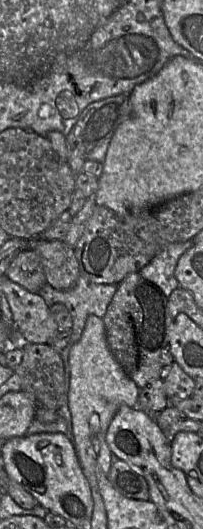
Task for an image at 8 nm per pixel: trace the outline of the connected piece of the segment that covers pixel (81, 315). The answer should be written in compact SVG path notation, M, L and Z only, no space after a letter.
M81 275L71 289L57 290L47 283L37 293L49 307L55 303L62 303L71 314L73 320L71 338L60 352L68 377L70 377L69 353L81 338L87 317L93 314L103 318L116 290L117 284L94 283Z

